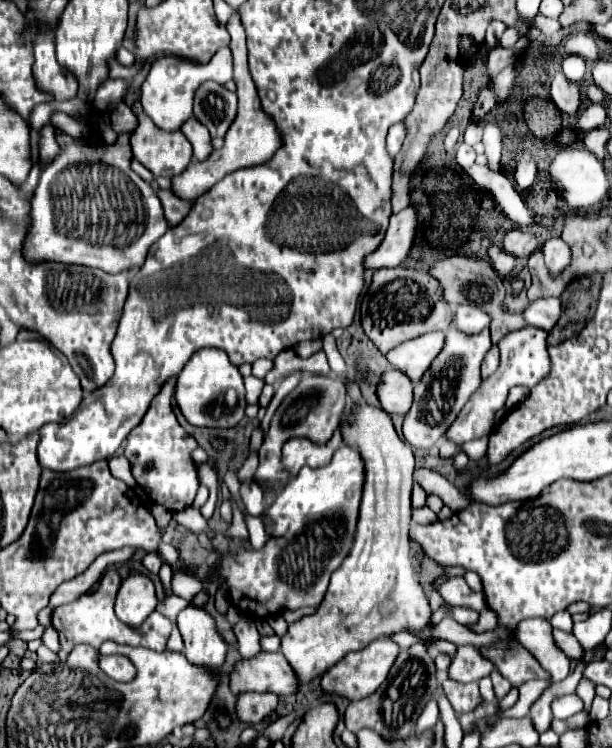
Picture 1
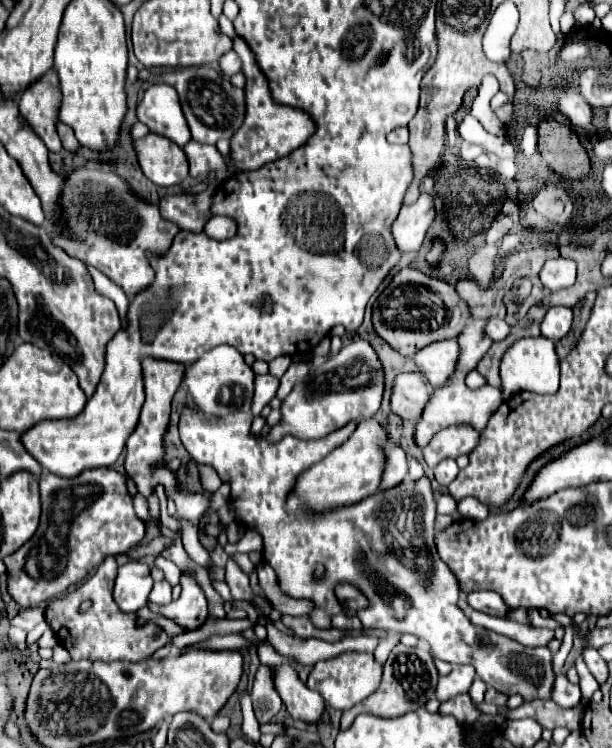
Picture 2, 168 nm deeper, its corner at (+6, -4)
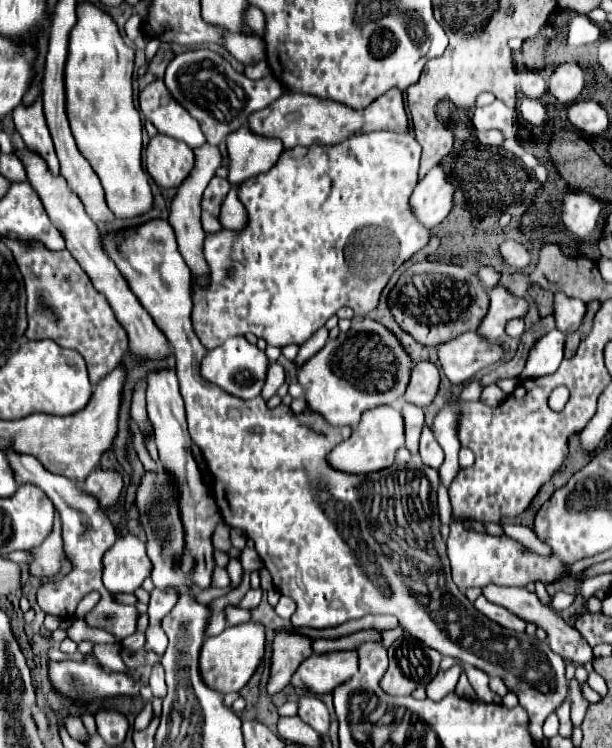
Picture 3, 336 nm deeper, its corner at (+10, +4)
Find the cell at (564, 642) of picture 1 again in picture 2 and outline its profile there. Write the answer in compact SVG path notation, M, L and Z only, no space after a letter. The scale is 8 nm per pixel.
M472 611L470 615L472 623L496 631L500 635L508 635L510 639L516 639L518 643L524 643L528 647L540 647L540 645L548 645L550 639L554 639L554 631L552 629L542 629L542 627L532 627L526 623L518 623L512 619L500 619L500 617L492 617L488 613L482 611Z

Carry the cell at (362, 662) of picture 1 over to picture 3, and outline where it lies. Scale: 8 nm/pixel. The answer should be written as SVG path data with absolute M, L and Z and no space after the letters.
M334 651L324 655L310 655L292 677L292 685L314 695L332 693L340 683L346 683L356 675L358 651Z

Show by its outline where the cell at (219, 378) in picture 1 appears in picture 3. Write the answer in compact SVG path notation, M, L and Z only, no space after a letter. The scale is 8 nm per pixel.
M230 337L220 347L206 353L206 357L200 363L200 375L210 383L220 385L226 393L230 393L234 397L254 399L262 391L268 365L270 363L268 363L264 351L260 351L256 345L248 343L244 337Z

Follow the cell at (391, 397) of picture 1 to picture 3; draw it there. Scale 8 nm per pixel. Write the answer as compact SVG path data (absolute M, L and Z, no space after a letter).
M428 361L416 363L410 371L410 383L406 387L404 401L412 403L416 407L426 407L436 397L438 385L440 385L440 373L438 373L436 365L428 363Z

